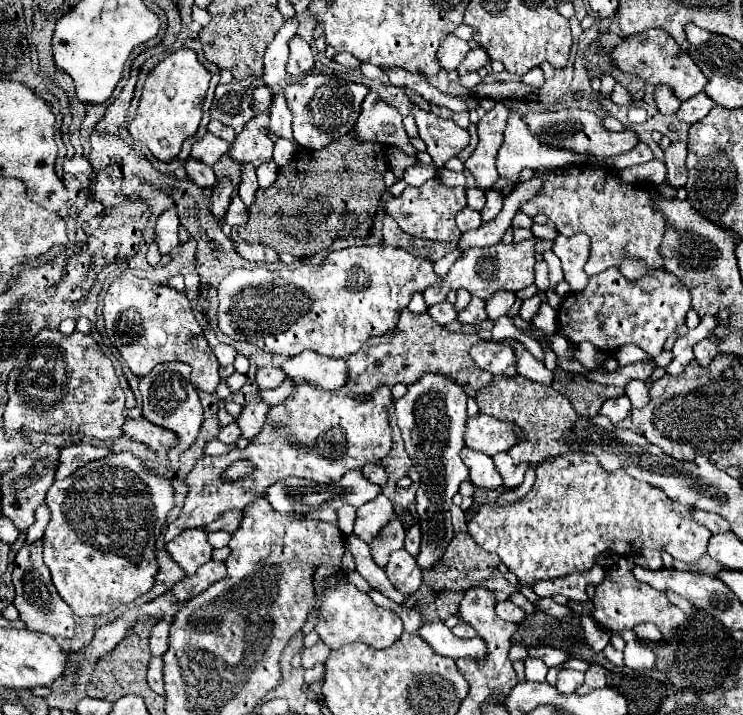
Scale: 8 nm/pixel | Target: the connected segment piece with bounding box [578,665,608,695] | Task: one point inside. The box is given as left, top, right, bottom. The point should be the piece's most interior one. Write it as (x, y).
(595, 676)

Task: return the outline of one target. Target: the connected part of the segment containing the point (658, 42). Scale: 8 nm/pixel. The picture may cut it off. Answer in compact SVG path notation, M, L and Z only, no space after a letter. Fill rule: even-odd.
M648 29L640 35L634 37L626 37L614 51L612 51L612 59L614 63L626 71L626 73L634 73L638 77L642 77L646 83L650 85L658 85L658 83L666 83L672 87L672 91L676 93L676 97L680 101L686 101L690 97L694 97L696 93L704 91L704 85L708 83L708 79L704 77L704 73L696 67L696 63L692 63L690 55L686 51L682 51L678 47L678 43L664 31L656 31L656 29Z

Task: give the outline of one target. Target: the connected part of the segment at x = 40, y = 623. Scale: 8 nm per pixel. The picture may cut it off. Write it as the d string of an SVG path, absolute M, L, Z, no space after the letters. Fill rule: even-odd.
M42 539L34 543L26 543L14 559L14 571L12 571L12 581L16 587L14 607L20 611L20 619L26 623L28 629L48 633L52 637L72 637L74 635L74 613L66 605L66 601L58 595L50 579L50 571L44 565L42 549L44 549Z

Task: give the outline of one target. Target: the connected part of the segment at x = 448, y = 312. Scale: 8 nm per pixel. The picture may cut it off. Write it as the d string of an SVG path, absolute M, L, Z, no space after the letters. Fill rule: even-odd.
M448 301L428 307L428 315L430 315L436 323L440 323L440 325L448 325L448 323L452 323L452 321L458 317L458 313L454 311L454 305L450 305Z

